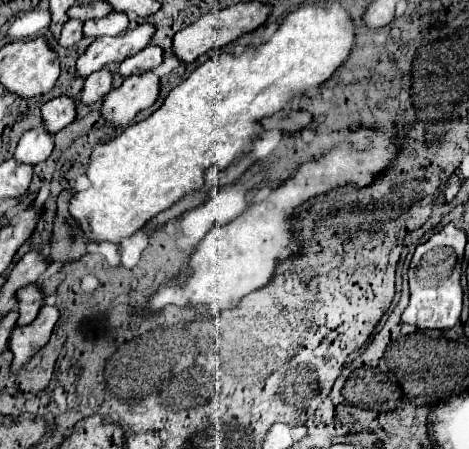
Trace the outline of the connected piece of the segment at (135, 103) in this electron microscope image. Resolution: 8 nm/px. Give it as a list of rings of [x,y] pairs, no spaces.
[[[154,73],[128,77],[118,89],[112,89],[102,103],[102,117],[114,127],[126,127],[132,123],[138,111],[154,105],[158,97],[160,81]]]

